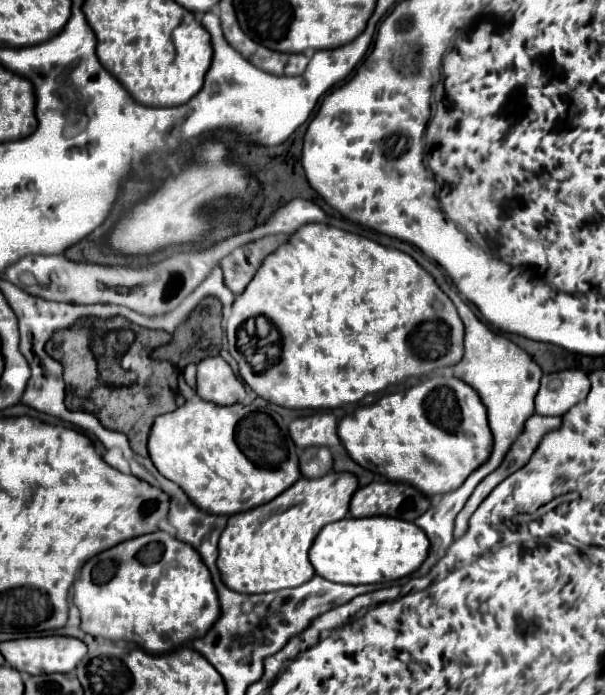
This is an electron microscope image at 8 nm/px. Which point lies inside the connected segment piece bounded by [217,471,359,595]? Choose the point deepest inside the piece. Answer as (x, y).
(265, 549)

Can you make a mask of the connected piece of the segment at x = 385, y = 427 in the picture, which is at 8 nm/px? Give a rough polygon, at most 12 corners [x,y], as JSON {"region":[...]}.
{"region":[[461,379],[357,407],[355,463],[429,495],[461,487],[491,445]]}

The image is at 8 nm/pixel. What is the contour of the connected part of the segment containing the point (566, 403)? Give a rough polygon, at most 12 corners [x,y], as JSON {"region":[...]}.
{"region":[[581,369],[543,375],[535,413],[561,417],[587,397]]}

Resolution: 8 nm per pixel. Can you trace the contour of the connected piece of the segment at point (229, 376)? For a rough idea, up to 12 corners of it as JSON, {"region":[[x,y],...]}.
{"region":[[221,355],[197,365],[197,393],[223,405],[247,397]]}

